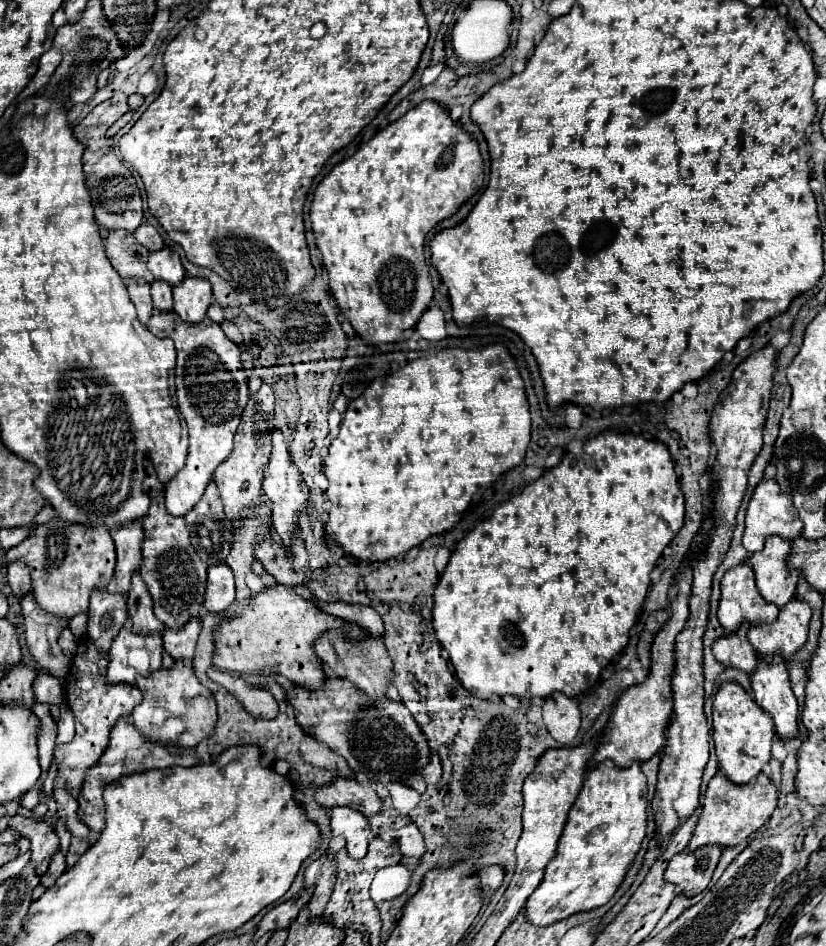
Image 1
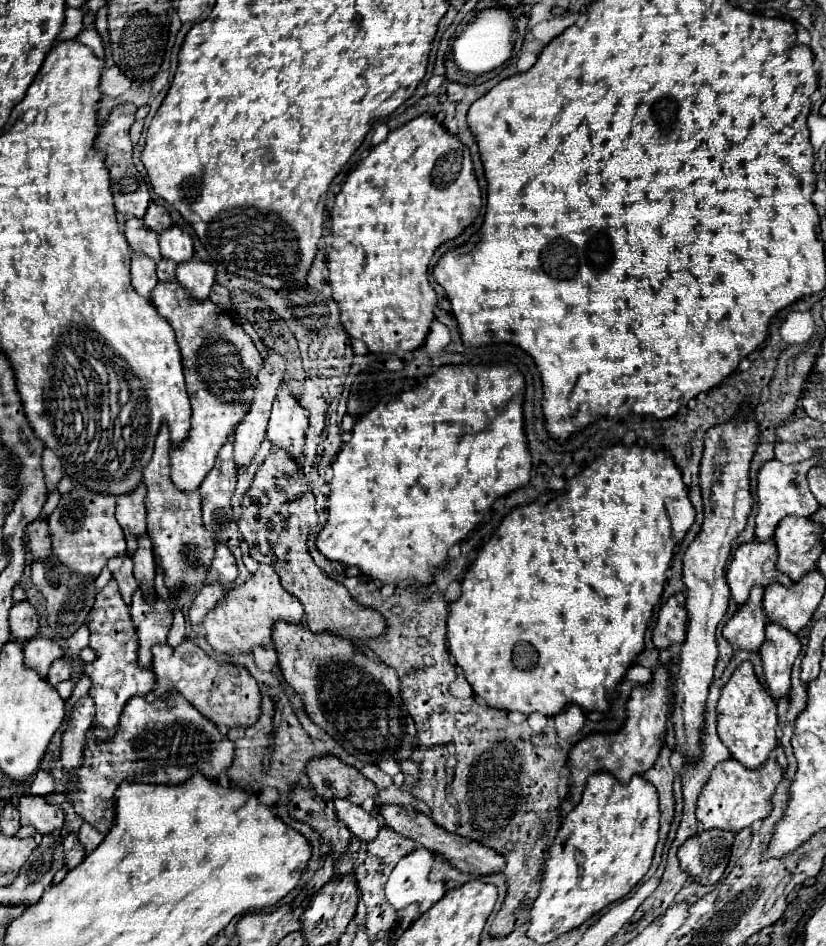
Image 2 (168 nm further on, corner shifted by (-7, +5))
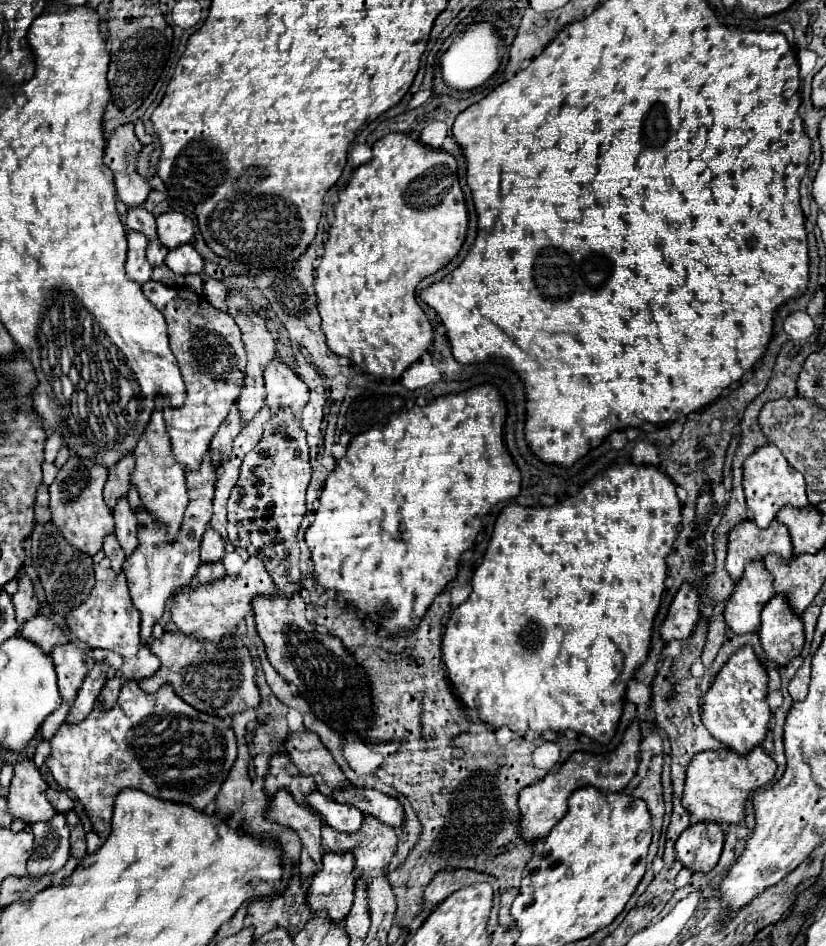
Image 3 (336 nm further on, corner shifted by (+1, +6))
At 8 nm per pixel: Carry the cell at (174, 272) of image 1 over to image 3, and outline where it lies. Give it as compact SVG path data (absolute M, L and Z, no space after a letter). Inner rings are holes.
M168 210L156 218L158 222L158 240L166 244L166 248L176 248L178 244L190 242L194 236L194 222L186 214Z

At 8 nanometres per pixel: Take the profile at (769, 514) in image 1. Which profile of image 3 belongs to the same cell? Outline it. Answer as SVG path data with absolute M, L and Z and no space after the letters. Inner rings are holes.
M766 444L764 448L758 448L748 460L744 460L744 492L748 502L750 518L758 524L758 528L768 528L768 524L776 518L778 510L786 504L804 508L808 504L806 498L806 482L804 476L788 464L784 454L778 452L776 446Z

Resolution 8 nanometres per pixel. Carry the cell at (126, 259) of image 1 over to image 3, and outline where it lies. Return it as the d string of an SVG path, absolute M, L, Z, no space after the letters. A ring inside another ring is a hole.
M142 206L130 208L126 216L126 228L134 228L142 232L148 240L154 240L156 238L156 216Z

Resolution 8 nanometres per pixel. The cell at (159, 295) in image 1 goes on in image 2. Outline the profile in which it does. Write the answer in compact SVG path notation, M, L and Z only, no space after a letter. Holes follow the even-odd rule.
M162 259L156 267L156 273L158 273L160 281L174 281L176 279L176 263L168 261L168 259Z

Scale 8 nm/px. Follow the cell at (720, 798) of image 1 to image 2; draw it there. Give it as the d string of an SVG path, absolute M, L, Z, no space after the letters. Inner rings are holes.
M728 759L714 767L706 787L700 793L696 803L696 819L704 831L722 829L738 833L744 827L750 827L756 821L762 821L772 811L772 795L782 781L782 767L778 761L768 759L758 769L746 769L736 759Z

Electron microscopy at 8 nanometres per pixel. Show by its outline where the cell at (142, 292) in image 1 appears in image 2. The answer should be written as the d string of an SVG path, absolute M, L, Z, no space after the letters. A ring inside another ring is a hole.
M134 255L132 257L132 287L134 287L134 291L140 297L150 299L156 283L158 283L156 263L146 255Z

